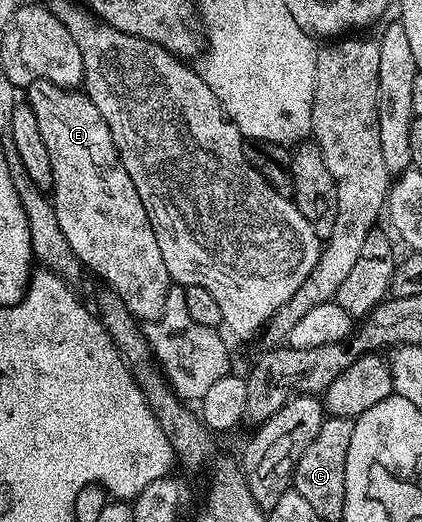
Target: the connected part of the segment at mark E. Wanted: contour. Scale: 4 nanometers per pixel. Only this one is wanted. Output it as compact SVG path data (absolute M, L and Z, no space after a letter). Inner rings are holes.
M34 81L25 90L25 100L36 111L36 123L40 123L40 135L48 143L48 155L52 159L54 188L52 200L56 219L60 219L60 231L68 239L68 247L78 260L103 277L105 284L128 307L133 317L142 323L153 323L166 309L166 300L172 284L168 267L164 267L164 255L160 255L160 243L156 243L156 231L148 219L148 211L132 183L128 171L114 146L104 115L92 103L85 92L66 89L52 81Z

